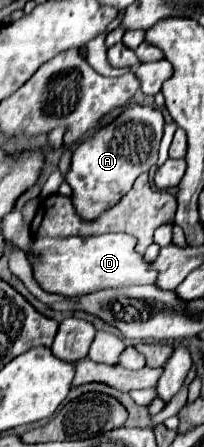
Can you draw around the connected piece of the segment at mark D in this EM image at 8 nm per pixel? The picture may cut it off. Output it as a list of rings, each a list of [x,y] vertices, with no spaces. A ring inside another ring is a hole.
[[[108,232],[102,236],[70,236],[70,238],[34,238],[32,250],[42,256],[42,260],[34,266],[34,278],[46,292],[58,292],[64,296],[86,296],[90,292],[102,288],[122,288],[124,284],[154,284],[158,272],[152,270],[152,262],[144,260],[144,254],[136,250],[138,240],[126,232]]]

